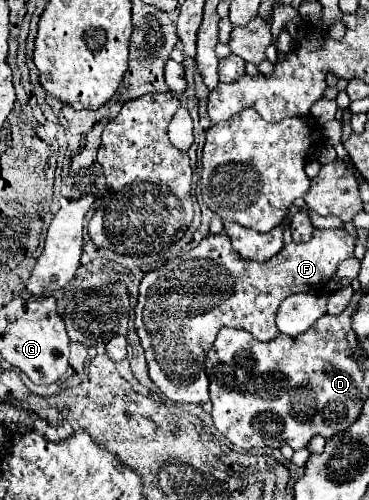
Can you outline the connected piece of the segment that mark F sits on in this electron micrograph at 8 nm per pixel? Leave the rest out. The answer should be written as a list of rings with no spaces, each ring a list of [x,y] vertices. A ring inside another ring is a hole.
[[[343,228],[315,230],[313,238],[305,244],[287,244],[283,250],[267,262],[255,262],[241,258],[225,234],[209,234],[195,248],[177,256],[175,260],[147,272],[139,284],[139,300],[135,306],[135,330],[145,350],[149,378],[155,386],[173,402],[195,402],[203,404],[209,400],[209,378],[203,368],[205,354],[213,348],[215,336],[223,326],[249,330],[257,340],[269,342],[279,330],[275,316],[279,304],[297,292],[317,294],[335,276],[339,262],[353,258],[353,236]]]

